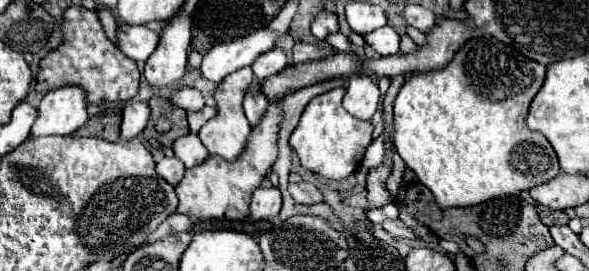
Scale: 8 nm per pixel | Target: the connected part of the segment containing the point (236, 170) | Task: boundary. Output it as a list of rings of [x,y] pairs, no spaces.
[[[271,100],[265,116],[251,128],[249,144],[245,152],[237,160],[219,160],[219,156],[209,156],[205,164],[197,168],[189,168],[183,180],[175,186],[179,208],[177,212],[193,218],[193,220],[245,220],[249,216],[251,194],[257,190],[271,170],[271,164],[277,160],[277,132],[281,126],[281,100]]]

